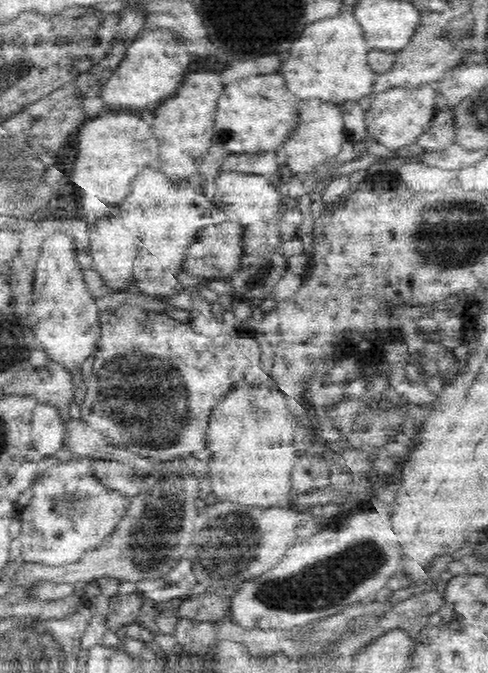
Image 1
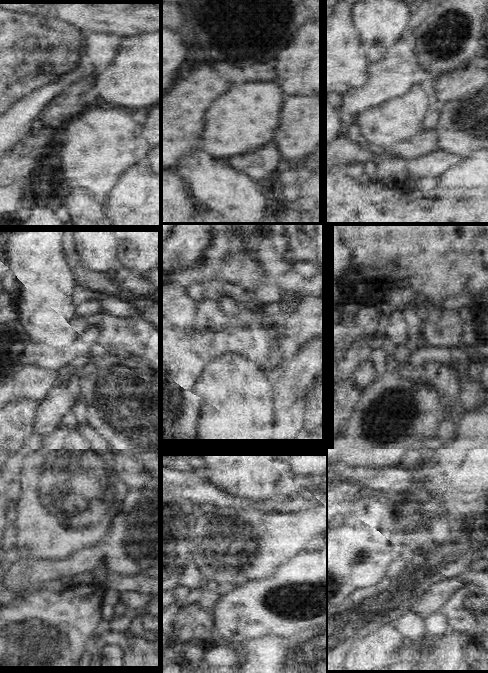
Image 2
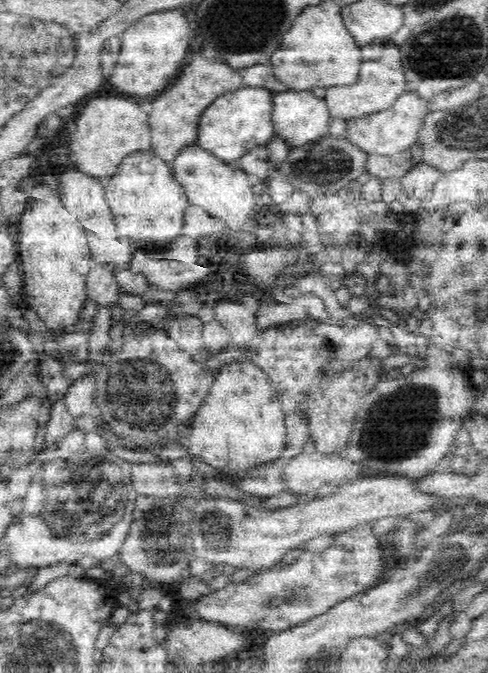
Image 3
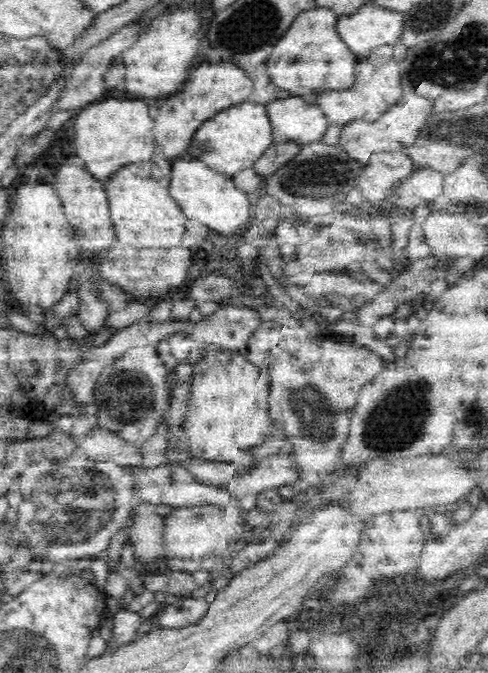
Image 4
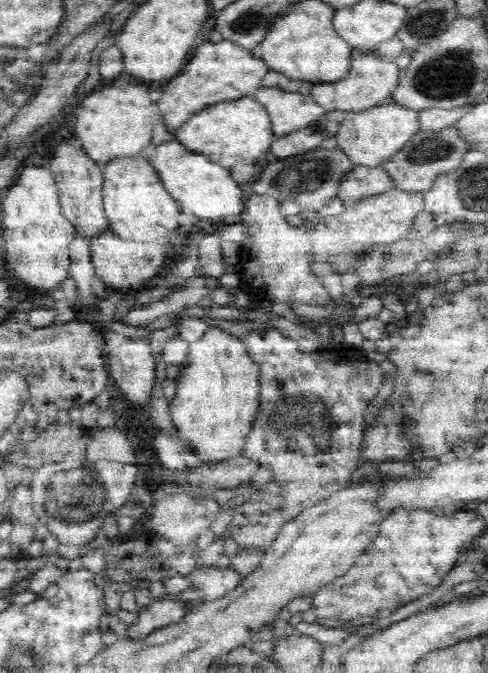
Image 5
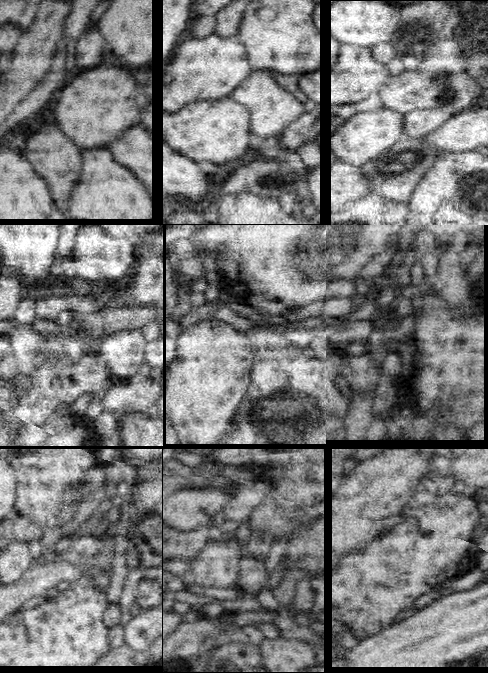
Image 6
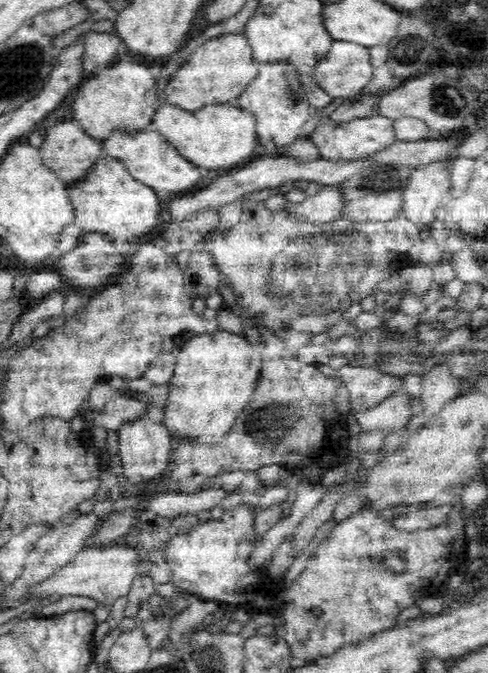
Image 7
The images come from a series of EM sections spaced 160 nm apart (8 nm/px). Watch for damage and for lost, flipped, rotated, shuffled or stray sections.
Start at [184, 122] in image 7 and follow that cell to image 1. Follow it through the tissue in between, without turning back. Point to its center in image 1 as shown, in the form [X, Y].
[257, 115]

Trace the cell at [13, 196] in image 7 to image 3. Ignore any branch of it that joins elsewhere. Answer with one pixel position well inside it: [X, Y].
[54, 243]

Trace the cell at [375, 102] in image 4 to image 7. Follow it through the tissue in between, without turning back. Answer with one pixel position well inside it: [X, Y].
[348, 68]

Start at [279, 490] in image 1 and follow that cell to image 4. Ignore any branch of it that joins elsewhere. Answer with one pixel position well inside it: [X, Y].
[226, 420]

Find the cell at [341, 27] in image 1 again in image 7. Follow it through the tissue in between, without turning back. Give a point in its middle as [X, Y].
[289, 26]

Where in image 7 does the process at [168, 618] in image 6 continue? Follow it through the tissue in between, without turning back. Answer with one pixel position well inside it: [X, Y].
[130, 653]

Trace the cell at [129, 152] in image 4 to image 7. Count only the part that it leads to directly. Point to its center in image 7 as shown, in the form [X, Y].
[122, 101]

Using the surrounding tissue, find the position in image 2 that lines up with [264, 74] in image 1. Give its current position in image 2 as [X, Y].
[260, 78]

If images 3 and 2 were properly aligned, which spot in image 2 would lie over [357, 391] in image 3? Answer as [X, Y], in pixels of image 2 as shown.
[350, 384]

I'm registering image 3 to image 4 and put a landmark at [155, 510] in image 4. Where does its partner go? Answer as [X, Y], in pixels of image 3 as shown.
[163, 508]

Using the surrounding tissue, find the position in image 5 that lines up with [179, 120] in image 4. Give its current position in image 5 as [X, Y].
[179, 110]

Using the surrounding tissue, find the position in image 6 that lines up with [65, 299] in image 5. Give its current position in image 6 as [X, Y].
[58, 294]

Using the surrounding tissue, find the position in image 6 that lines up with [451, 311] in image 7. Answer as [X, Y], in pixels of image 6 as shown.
[438, 300]

